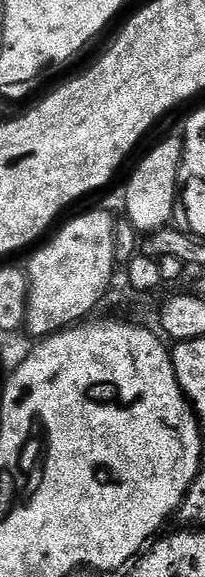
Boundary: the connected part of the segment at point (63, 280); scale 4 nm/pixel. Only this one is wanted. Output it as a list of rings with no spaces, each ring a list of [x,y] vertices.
[[[94,210],[68,223],[50,242],[36,251],[29,264],[26,332],[41,340],[84,319],[108,295],[118,268],[114,254],[117,219],[106,210]]]

